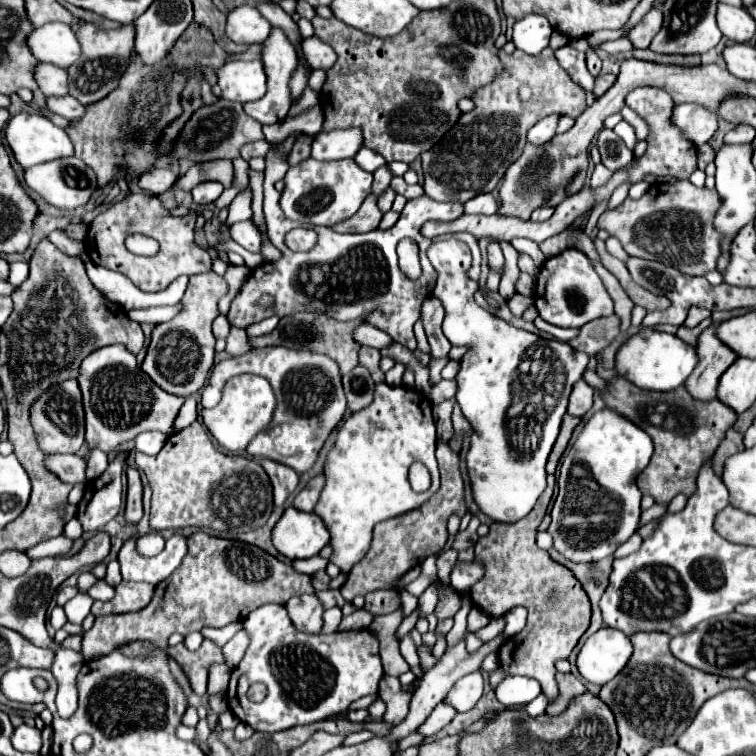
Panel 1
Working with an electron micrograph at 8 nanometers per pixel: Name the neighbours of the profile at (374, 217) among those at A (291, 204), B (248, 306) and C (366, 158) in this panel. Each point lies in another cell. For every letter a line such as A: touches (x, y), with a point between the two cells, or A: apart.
A: touches (355, 212)
B: touches (353, 232)
C: apart

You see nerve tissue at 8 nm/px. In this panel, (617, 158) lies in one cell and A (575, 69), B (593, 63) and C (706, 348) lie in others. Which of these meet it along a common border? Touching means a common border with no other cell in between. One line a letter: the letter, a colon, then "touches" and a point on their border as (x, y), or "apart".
A: apart
B: apart
C: apart

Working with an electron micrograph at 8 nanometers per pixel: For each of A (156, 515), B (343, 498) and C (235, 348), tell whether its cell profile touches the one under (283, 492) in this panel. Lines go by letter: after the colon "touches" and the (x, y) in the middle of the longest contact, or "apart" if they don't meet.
A: touches (269, 480)
B: apart
C: apart

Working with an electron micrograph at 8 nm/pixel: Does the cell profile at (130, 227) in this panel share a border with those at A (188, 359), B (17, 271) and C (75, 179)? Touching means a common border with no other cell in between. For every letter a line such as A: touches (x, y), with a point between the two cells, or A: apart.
A: touches (199, 273)
B: apart
C: apart

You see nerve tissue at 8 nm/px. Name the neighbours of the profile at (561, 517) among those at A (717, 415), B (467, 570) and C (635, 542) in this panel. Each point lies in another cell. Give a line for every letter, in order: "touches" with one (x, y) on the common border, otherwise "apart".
A: touches (645, 433)
B: apart
C: touches (624, 542)

